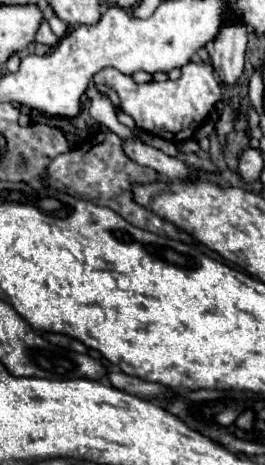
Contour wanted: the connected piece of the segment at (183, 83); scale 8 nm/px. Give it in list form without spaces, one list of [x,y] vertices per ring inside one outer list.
[[[188,63],[182,67],[182,77],[178,81],[164,81],[164,83],[134,83],[132,77],[118,73],[116,69],[104,69],[94,75],[96,85],[106,85],[114,89],[120,97],[120,107],[126,115],[136,121],[136,127],[150,131],[156,137],[162,137],[170,143],[188,141],[196,129],[206,121],[216,101],[222,99],[222,85],[212,73],[212,65],[208,63]]]

